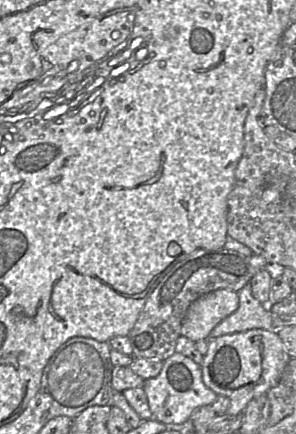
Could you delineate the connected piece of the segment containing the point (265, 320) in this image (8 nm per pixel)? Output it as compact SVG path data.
M249 283L238 291L238 295L239 306L237 310L222 320L211 331L209 338L215 339L222 335L251 329L278 330L274 328L272 314L268 306L254 298Z

